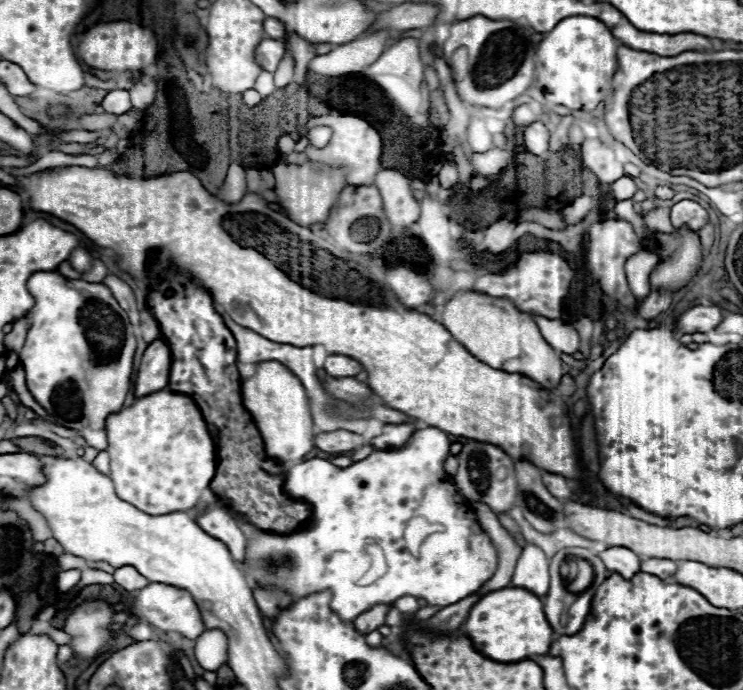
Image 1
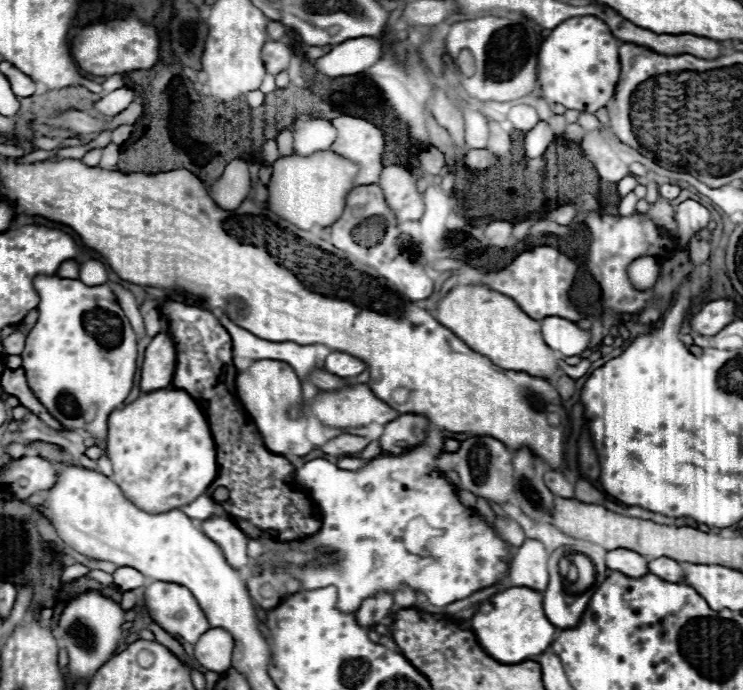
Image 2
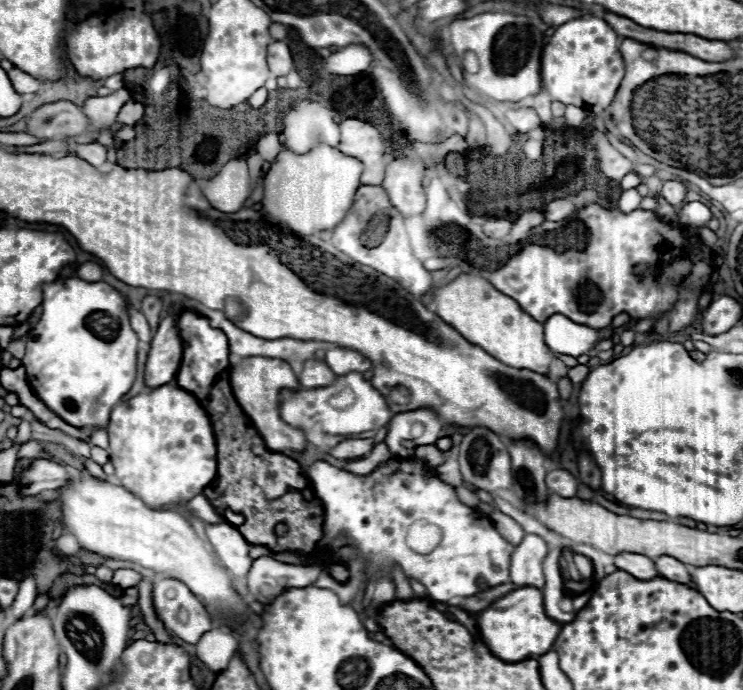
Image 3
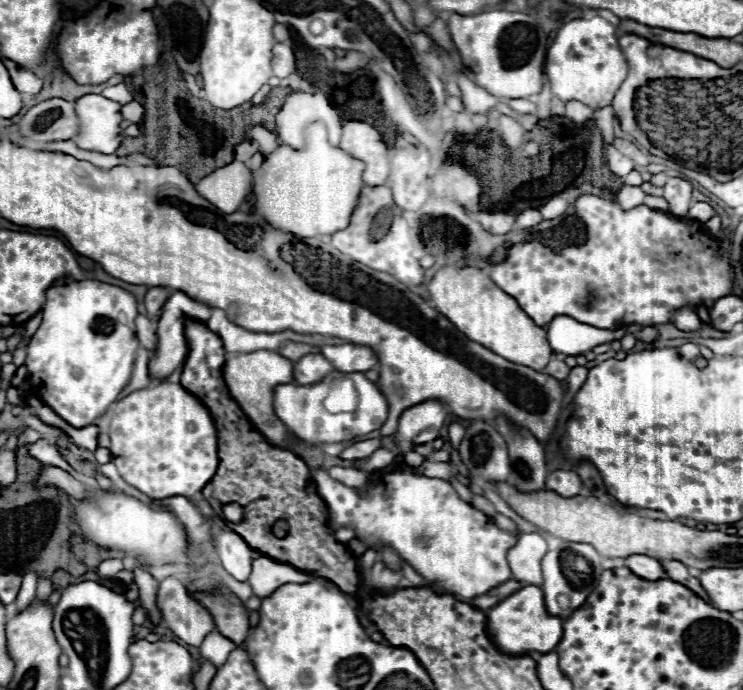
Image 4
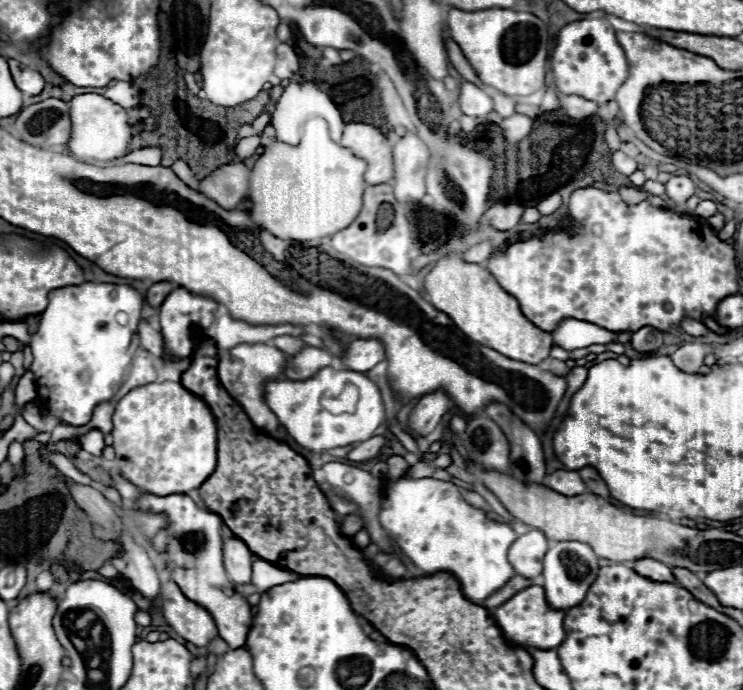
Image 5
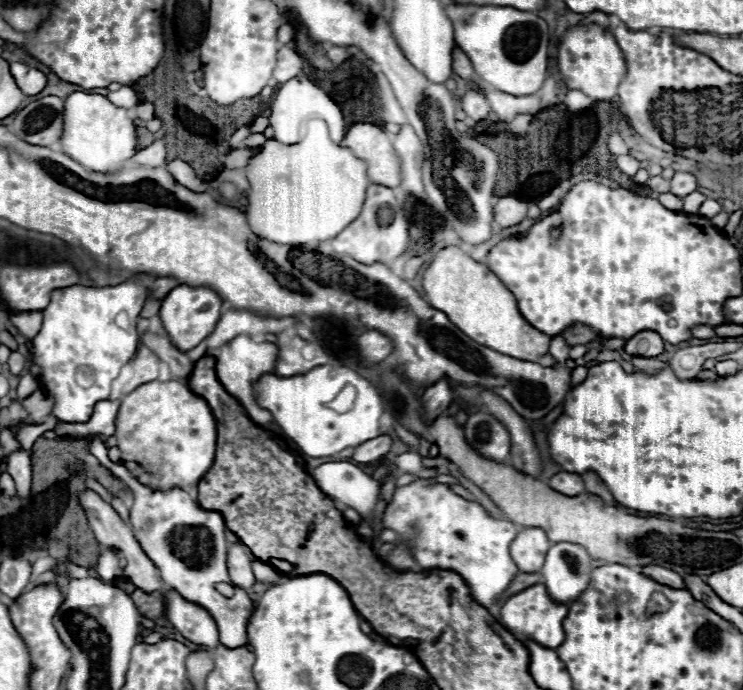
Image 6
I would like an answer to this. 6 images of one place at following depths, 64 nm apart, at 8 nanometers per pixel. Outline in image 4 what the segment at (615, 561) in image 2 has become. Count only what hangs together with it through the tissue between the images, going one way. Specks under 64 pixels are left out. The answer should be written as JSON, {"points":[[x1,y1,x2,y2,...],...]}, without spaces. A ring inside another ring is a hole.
{"points":[[638,554,638,556,628,556,622,560,624,566,628,566,636,576,646,578,646,580,664,580,668,578,668,572,662,568,662,564,650,556]]}

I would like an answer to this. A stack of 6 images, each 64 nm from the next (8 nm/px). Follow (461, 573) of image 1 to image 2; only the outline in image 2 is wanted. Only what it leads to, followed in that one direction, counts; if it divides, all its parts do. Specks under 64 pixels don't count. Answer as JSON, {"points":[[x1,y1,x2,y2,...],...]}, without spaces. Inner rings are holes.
{"points":[[430,432,426,444,418,444,418,448,410,450,406,456,380,454,358,472,340,470,324,458,310,460,302,468,296,468,296,484,310,492,322,512,322,528,318,534,300,542,282,544,264,540,270,552,254,558,252,566,268,562,274,568,286,568,302,580,300,590,336,586,338,608,342,612,356,612,362,600,374,596,374,592,396,592,402,584,412,590,422,590,434,606,444,608,504,580,508,572,510,546,498,538,498,534,478,516,474,508,468,508,458,500,456,488,448,484,446,478,438,476,420,480,420,460,434,460,434,456,442,454,442,442,444,438,440,432],[418,516,424,518,426,526,434,528,434,540,430,542,428,556,410,554,404,548,402,536,406,524],[320,546,326,552,336,552,338,560,312,570,308,564,296,566,276,558,280,550,310,552],[374,558,380,560,380,566,374,566]]}

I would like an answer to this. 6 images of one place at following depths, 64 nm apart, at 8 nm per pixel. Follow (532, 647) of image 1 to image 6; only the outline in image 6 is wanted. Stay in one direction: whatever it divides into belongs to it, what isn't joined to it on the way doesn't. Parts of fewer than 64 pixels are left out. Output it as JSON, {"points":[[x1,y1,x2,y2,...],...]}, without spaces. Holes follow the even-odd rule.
{"points":[[534,584,526,590,510,596,504,602,504,606,500,608,500,618,508,628,518,630,520,634,528,636,530,640,534,640,546,648,558,648,558,644,562,644,562,640,564,640,562,620,566,618,566,614,568,614,568,606,552,600,550,594,546,592,544,584]]}

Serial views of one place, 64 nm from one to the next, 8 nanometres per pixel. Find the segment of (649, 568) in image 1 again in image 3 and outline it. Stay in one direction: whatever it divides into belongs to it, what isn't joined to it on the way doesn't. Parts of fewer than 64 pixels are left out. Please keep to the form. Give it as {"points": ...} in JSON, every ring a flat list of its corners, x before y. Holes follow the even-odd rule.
{"points":[[660,556,656,562,656,568,658,568,658,574,662,578,668,578,668,580,674,580,674,582,680,582,680,584,686,584,690,588,696,588,696,584,692,582,686,566,670,556]]}

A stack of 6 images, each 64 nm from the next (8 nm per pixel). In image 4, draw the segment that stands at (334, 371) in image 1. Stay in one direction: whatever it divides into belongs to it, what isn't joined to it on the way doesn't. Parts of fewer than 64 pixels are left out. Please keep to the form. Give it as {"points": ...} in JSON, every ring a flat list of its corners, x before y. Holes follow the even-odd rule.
{"points":[[344,344,344,346,320,346,320,350,340,372,366,372,378,364,378,356,370,346]]}

